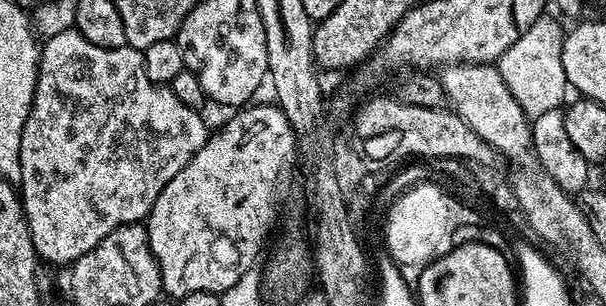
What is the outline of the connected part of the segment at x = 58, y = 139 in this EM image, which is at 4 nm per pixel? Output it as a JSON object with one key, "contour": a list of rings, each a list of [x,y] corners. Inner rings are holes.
{"contour":[[[75,28],[60,31],[60,35],[45,38],[38,59],[36,91],[20,139],[22,209],[26,212],[28,231],[32,235],[32,243],[36,247],[39,258],[43,262],[51,261],[54,265],[69,267],[80,259],[80,255],[88,255],[88,251],[92,251],[92,247],[96,247],[96,243],[100,243],[100,239],[112,235],[112,231],[116,231],[116,227],[145,222],[160,191],[164,191],[168,179],[172,179],[172,175],[179,173],[192,159],[192,155],[196,155],[196,151],[200,151],[200,147],[204,147],[208,128],[206,129],[206,121],[202,116],[203,114],[199,110],[184,107],[184,103],[180,103],[180,99],[176,99],[176,95],[172,95],[169,85],[157,85],[152,83],[152,79],[148,79],[148,75],[144,71],[144,59],[140,49],[131,49],[129,45],[115,49],[96,47],[96,43],[88,43],[88,39],[84,39],[84,35],[80,35]]]}

